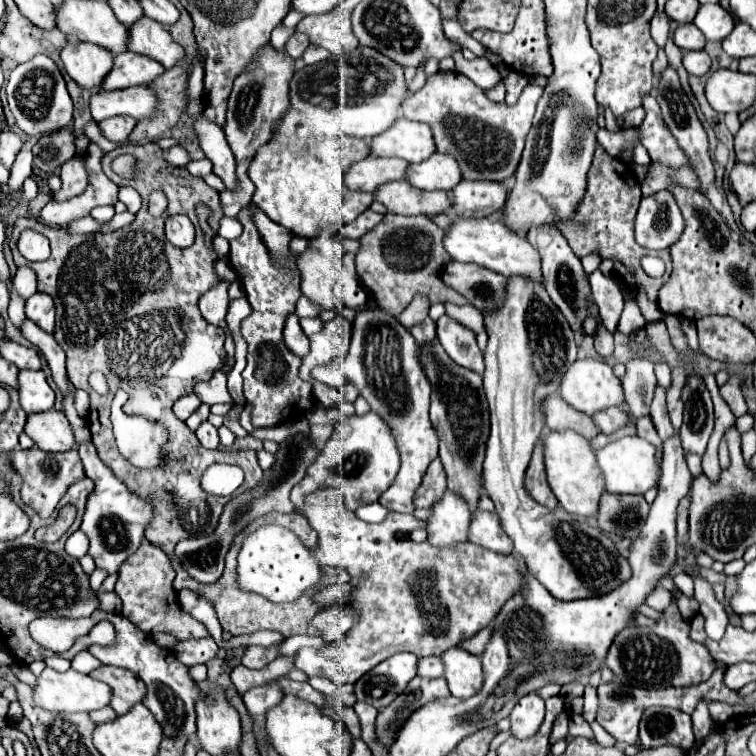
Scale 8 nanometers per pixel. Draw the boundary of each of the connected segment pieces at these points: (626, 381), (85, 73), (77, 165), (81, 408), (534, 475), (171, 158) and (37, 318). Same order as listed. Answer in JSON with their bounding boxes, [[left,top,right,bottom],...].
[[622,359,656,419],[60,39,112,89],[54,157,88,199],[74,389,88,417],[524,443,558,509],[164,147,190,167],[26,293,54,331]]

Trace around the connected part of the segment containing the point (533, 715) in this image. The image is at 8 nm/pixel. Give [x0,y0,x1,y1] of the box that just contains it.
[510,691,544,739]

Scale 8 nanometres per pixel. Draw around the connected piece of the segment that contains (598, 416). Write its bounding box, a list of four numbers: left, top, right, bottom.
[592,407,626,433]

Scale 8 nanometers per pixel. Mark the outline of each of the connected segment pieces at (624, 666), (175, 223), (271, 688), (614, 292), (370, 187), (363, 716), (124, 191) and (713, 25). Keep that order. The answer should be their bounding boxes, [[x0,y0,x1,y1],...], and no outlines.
[[604,603,716,689],[166,215,194,245],[244,685,282,743],[588,271,624,331],[344,157,408,193],[354,703,378,753],[120,187,142,213],[694,5,734,41]]

